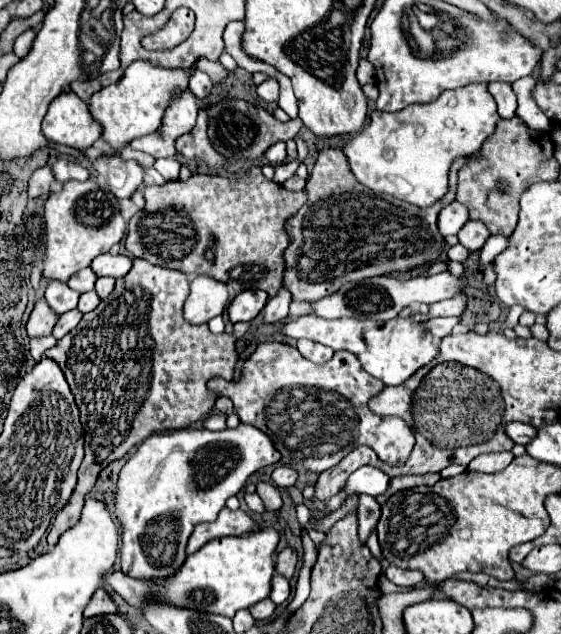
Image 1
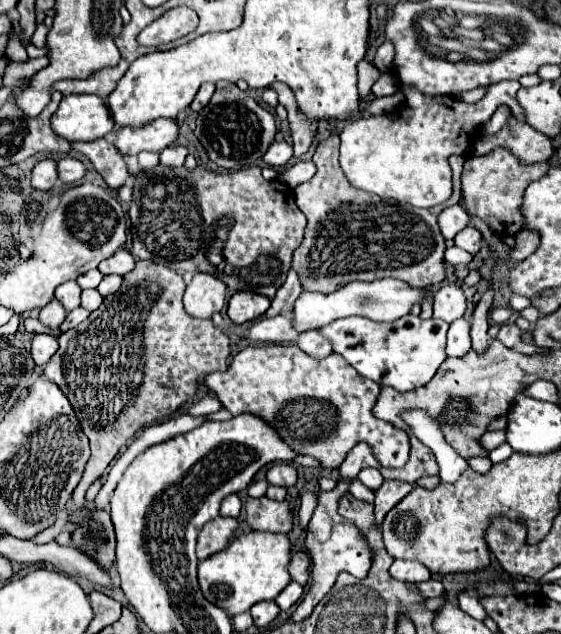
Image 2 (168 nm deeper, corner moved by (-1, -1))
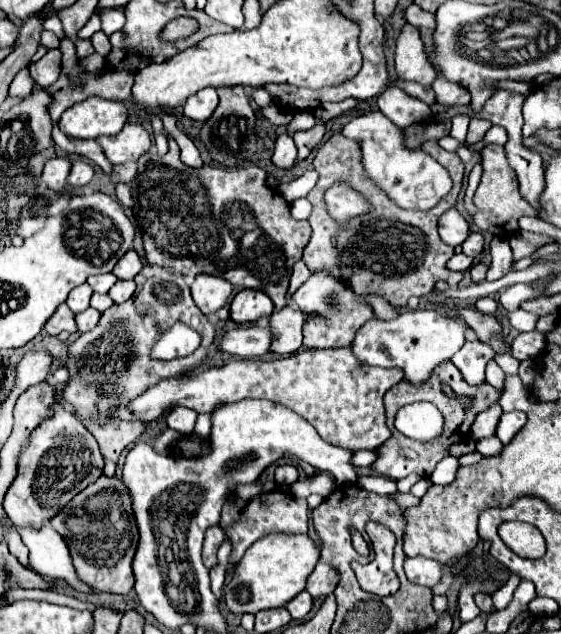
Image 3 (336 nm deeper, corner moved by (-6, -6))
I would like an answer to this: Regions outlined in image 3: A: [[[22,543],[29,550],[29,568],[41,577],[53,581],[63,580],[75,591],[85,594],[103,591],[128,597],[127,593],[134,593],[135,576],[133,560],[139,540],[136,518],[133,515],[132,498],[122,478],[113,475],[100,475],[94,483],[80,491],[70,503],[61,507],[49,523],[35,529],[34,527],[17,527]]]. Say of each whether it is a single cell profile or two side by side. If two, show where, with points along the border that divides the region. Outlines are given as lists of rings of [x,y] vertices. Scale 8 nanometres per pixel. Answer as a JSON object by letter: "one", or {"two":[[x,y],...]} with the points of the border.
{"A":{"two":[[49,522],[67,546],[75,574],[95,590]]}}

